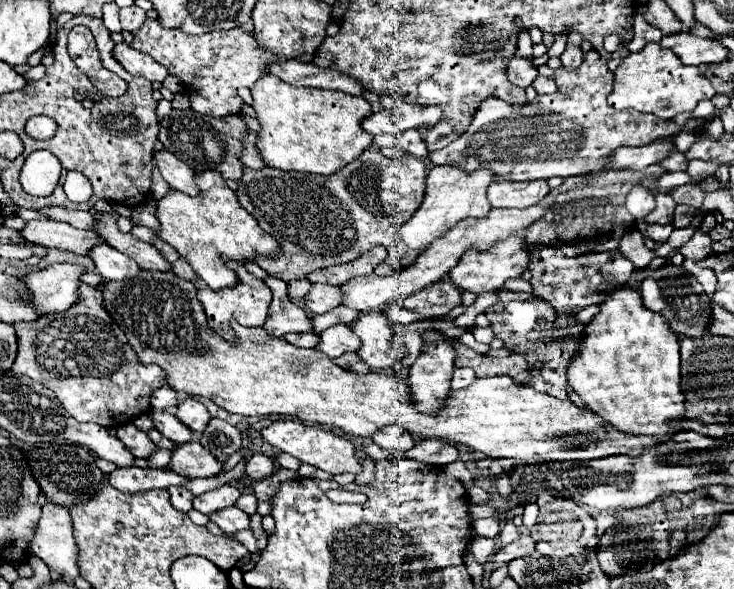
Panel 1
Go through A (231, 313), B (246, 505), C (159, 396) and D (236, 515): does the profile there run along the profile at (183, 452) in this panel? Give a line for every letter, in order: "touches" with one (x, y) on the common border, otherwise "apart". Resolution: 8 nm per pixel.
A: apart
B: apart
C: apart
D: apart

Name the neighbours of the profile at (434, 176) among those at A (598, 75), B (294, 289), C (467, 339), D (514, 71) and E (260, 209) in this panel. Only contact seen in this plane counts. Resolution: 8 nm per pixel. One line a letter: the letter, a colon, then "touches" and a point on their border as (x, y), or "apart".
A: touches (465, 171)
B: apart
C: apart
D: apart
E: touches (409, 219)

